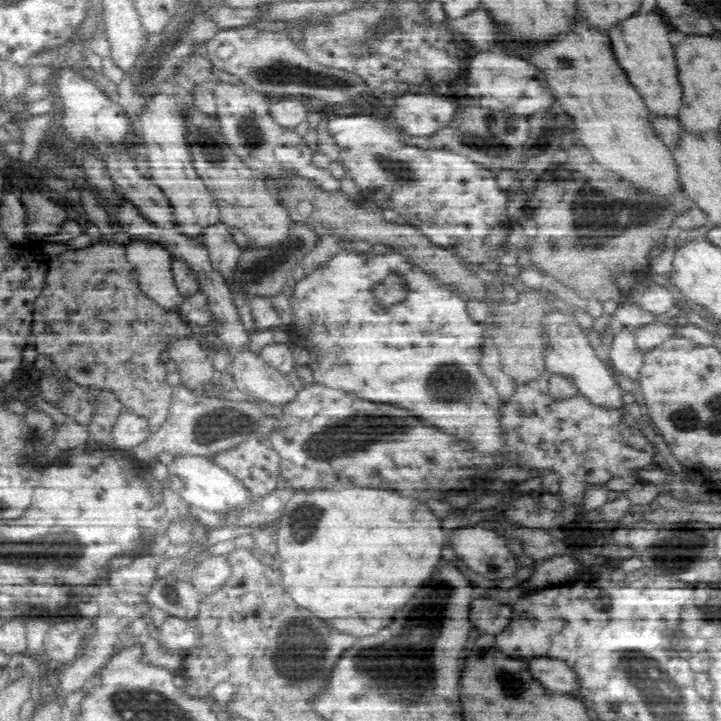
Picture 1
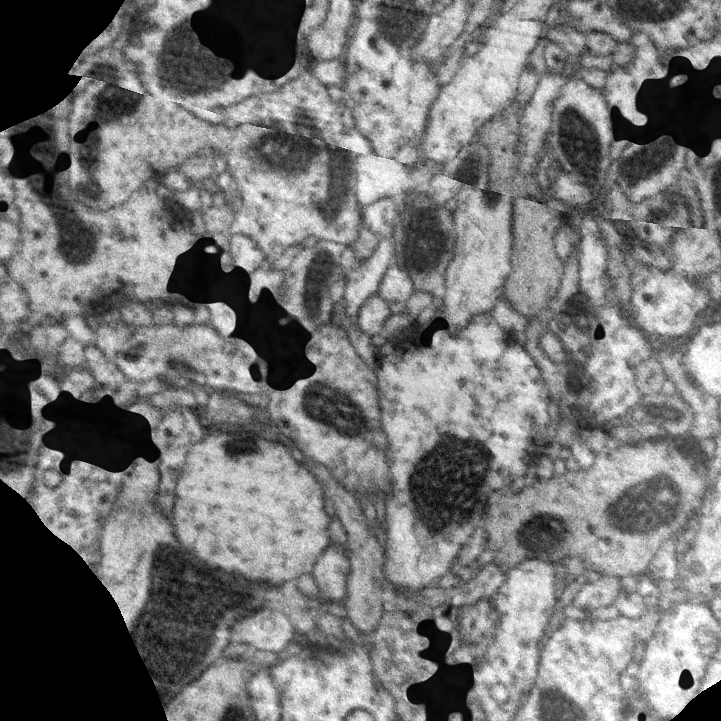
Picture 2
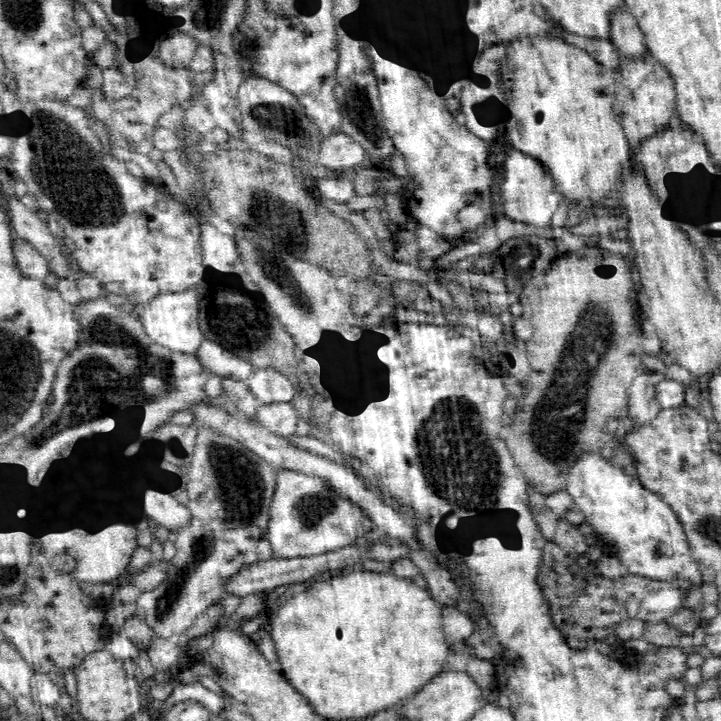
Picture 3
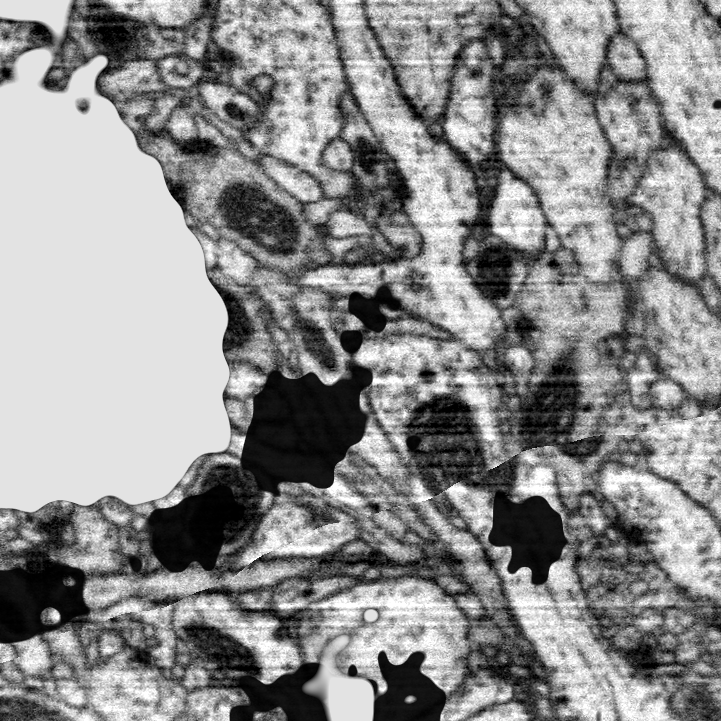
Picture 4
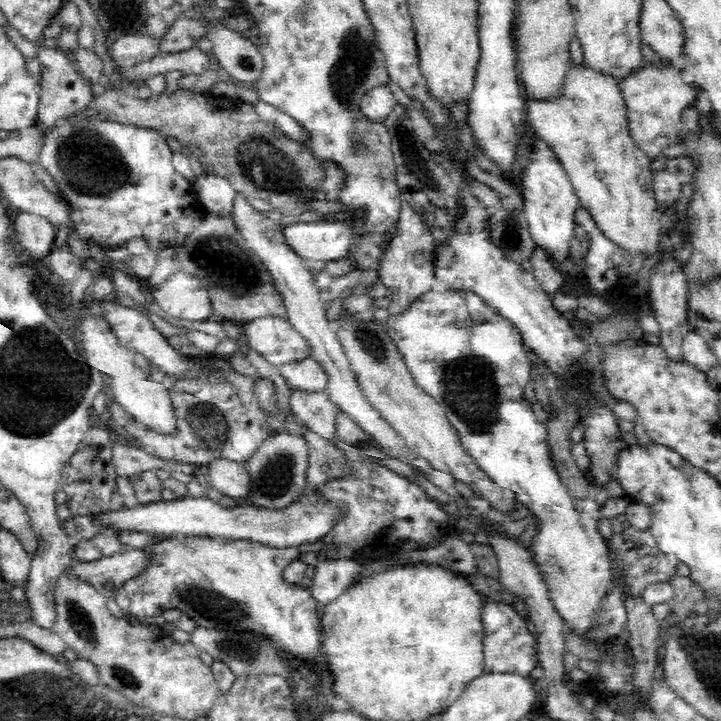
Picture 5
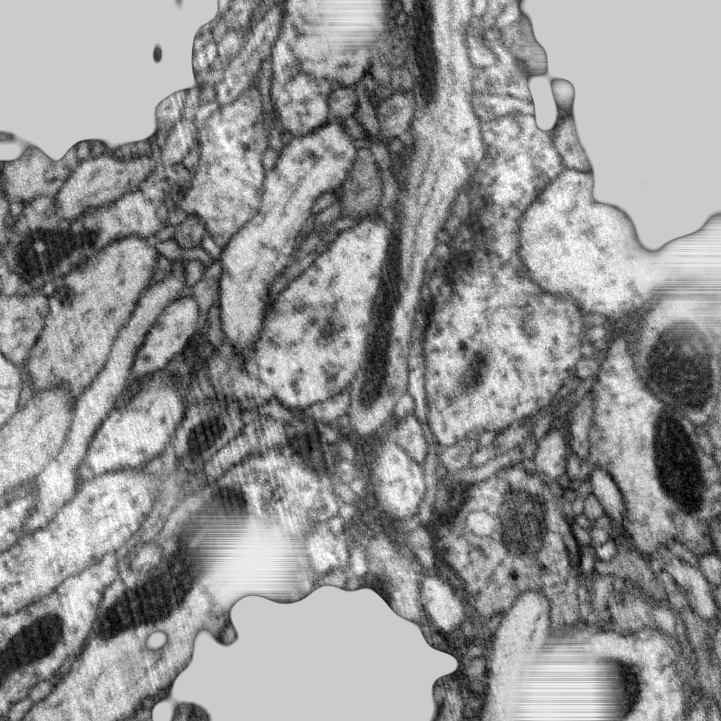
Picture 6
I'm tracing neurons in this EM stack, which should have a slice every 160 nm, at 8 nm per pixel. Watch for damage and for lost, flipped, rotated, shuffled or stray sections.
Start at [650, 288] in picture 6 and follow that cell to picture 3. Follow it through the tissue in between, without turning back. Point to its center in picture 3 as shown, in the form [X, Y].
[361, 641]

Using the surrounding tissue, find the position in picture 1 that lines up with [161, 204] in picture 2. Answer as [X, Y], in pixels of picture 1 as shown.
[61, 468]

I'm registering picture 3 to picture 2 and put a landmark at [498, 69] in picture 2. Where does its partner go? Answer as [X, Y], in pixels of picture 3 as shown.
[184, 147]

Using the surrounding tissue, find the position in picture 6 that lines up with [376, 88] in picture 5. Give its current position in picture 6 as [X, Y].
[147, 567]

